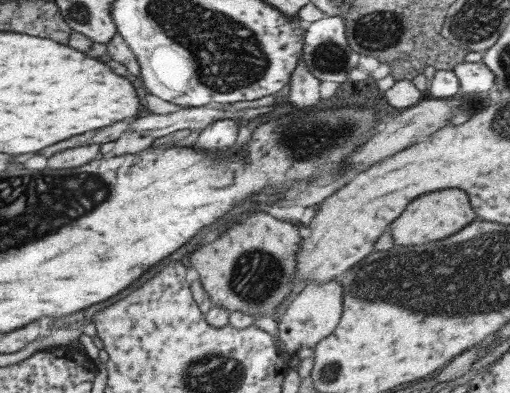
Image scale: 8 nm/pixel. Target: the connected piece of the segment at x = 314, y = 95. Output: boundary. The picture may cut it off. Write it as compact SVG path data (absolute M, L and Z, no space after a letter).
M300 59L290 73L288 83L288 101L294 110L304 107L318 107L322 101L318 97L319 80L315 79L308 70L304 59Z

